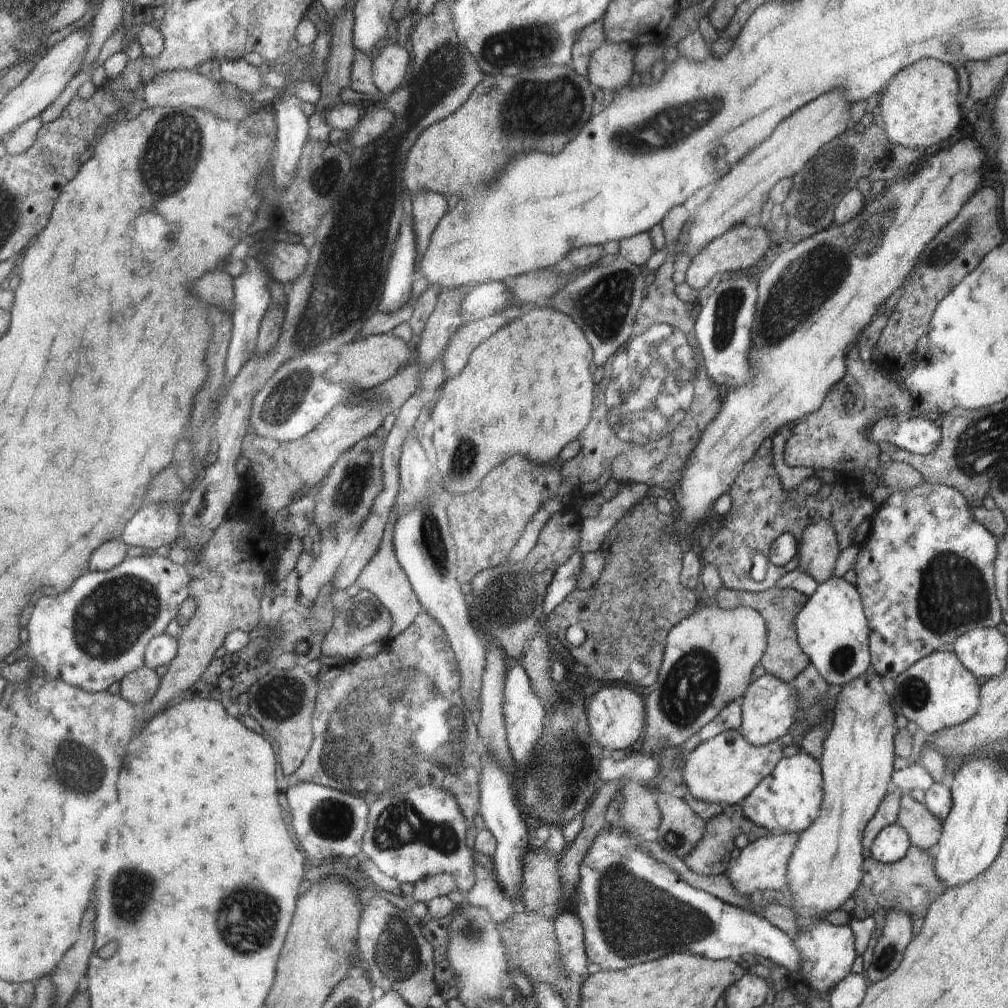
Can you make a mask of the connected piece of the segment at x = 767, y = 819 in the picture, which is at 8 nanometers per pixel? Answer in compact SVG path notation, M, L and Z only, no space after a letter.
M801 750L799 754L782 758L778 763L778 772L774 772L770 780L761 781L758 792L754 792L754 796L750 796L746 804L740 804L746 818L759 828L773 833L802 833L821 816L825 781L818 758Z

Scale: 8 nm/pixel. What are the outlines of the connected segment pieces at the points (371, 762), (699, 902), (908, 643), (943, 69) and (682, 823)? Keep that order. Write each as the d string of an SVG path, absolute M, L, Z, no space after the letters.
M424 611L416 616L415 621L404 632L386 640L386 646L376 658L360 658L330 668L322 676L322 696L318 695L318 712L314 712L314 732L318 732L318 740L314 740L314 752L310 752L310 760L306 760L302 768L298 768L298 772L288 778L289 786L300 782L318 782L341 792L362 796L372 804L385 796L432 785L453 793L469 825L474 827L474 817L480 813L483 771L481 737L476 720L462 698L459 678L455 654L450 648L445 630Z
M607 827L595 837L579 866L577 902L572 913L582 920L585 948L592 963L604 970L615 971L660 959L670 953L692 953L715 961L734 956L752 958L756 955L784 966L788 972L800 971L801 957L790 934L746 908L720 900L702 889L695 889L668 865L655 861L639 846L641 842L641 838Z
M922 483L921 485L915 486L910 490L900 490L900 492L892 493L891 496L887 499L887 501L878 509L876 509L876 514L874 518L871 520L871 529L868 537L862 543L860 550L862 552L857 554L856 562L855 562L855 572L857 574L857 582L856 588L858 594L861 596L862 606L864 606L864 614L866 618L868 618L868 626L870 628L869 632L869 649L870 652L873 652L873 668L878 673L882 673L882 676L887 676L888 678L895 679L901 672L906 671L910 667L913 666L914 663L917 663L918 660L924 659L925 656L932 655L934 651L940 650L944 644L952 644L956 639L960 636L964 635L965 632L972 631L975 628L986 628L986 627L996 627L998 624L1003 622L1003 612L1001 608L1001 604L999 603L998 598L998 590L995 584L995 561L998 560L998 552L999 552L999 540L993 533L989 531L981 522L976 519L974 514L974 506L970 506L969 501L965 499L965 496L958 490L946 485L936 484L936 483Z
M920 60L899 70L881 93L876 116L892 145L932 148L948 140L960 122L958 80L954 68L945 62Z
M664 791L657 800L661 812L661 823L657 828L658 844L681 859L690 853L704 836L706 822L693 811L684 799Z

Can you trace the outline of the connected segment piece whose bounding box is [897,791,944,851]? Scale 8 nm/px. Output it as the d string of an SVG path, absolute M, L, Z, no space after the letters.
M906 791L902 794L901 815L898 816L897 823L909 833L912 846L926 851L938 844L944 828L944 822L938 820L928 806L916 801Z

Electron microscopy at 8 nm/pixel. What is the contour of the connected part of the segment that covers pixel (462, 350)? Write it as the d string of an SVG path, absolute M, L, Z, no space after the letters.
M502 314L464 323L450 339L449 347L445 350L445 372L448 372L450 376L458 376L464 370L464 366L468 364L470 352L480 342L490 338L494 332L504 328L506 324L508 324L508 320Z

